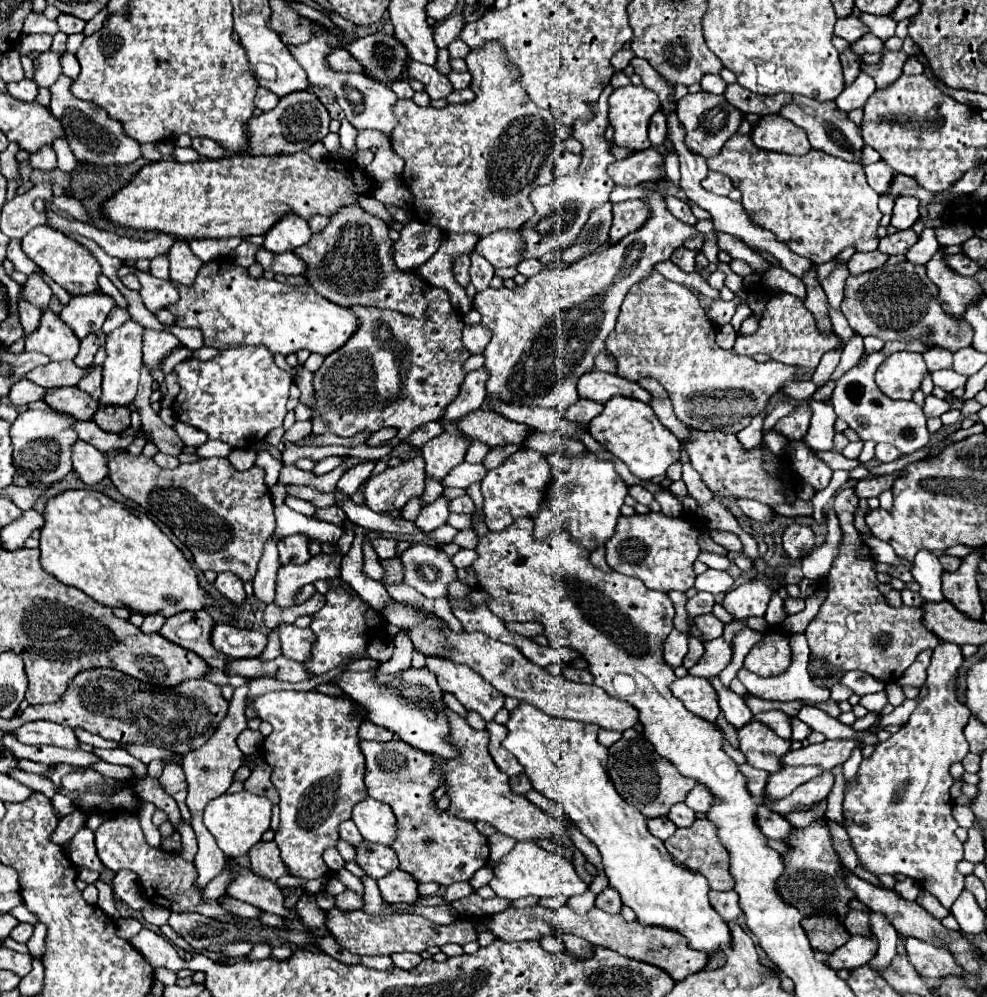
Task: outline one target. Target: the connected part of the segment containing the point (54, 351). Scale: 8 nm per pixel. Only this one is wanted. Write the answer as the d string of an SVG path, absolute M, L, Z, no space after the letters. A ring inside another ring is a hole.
M49 307L41 311L43 317L39 321L39 329L25 337L25 351L45 353L51 361L73 361L79 351L79 339Z

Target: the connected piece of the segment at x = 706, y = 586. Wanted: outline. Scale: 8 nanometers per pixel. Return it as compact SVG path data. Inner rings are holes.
M707 569L703 575L697 575L695 589L697 591L709 591L709 593L717 595L717 593L727 593L733 587L733 583L735 581L727 571Z

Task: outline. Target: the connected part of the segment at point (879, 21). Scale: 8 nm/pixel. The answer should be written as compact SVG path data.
M861 15L861 21L869 27L869 31L873 35L877 35L879 39L887 41L889 37L895 35L895 27L897 21L893 17L875 17L875 15Z

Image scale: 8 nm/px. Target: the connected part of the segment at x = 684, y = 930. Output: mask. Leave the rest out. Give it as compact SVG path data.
M521 703L511 711L505 727L509 735L503 747L525 767L533 789L555 801L565 817L599 849L609 885L619 891L623 905L631 907L641 923L673 929L689 939L689 947L713 955L721 951L721 943L731 941L727 923L707 899L707 881L699 873L677 865L663 841L649 833L643 813L625 803L615 791L605 767L609 749L597 741L597 725L557 719L529 703Z

